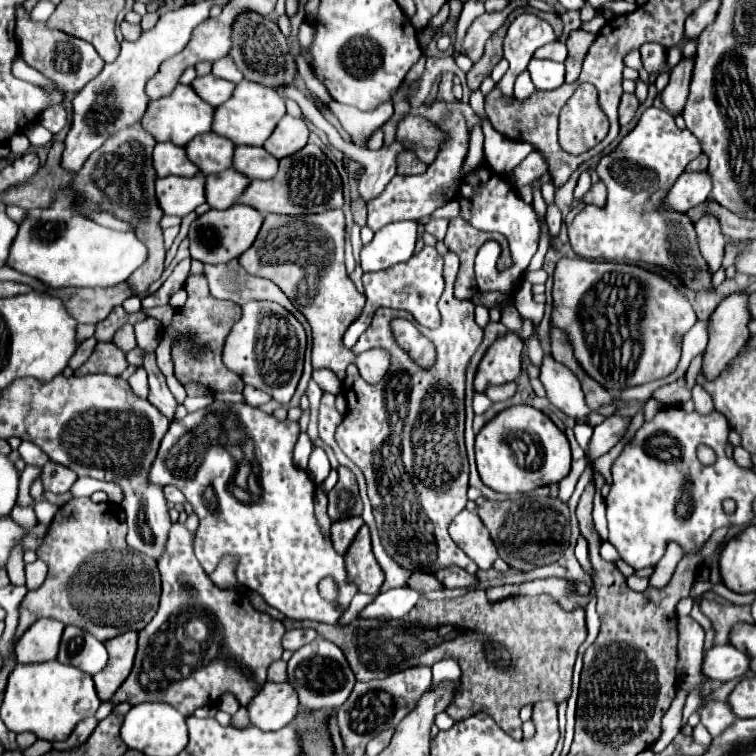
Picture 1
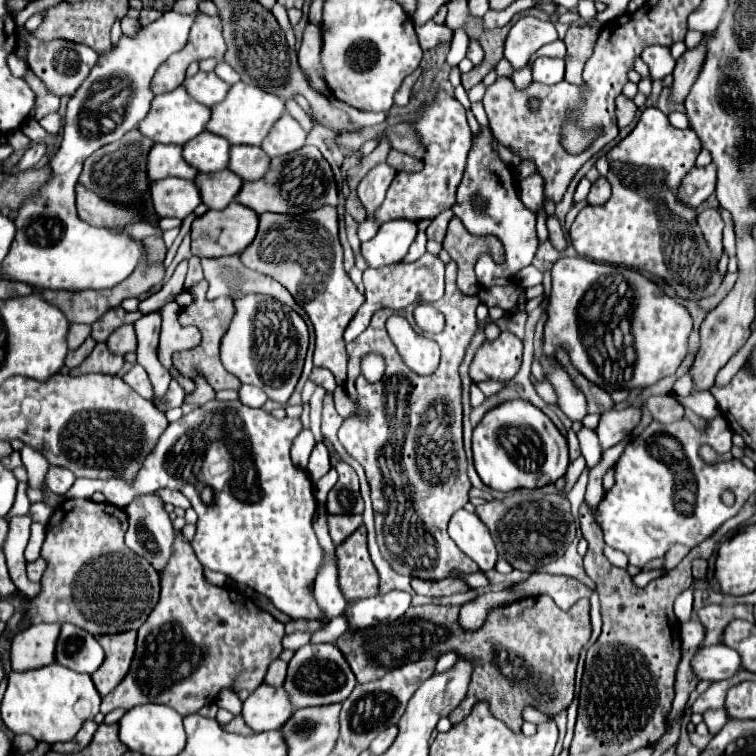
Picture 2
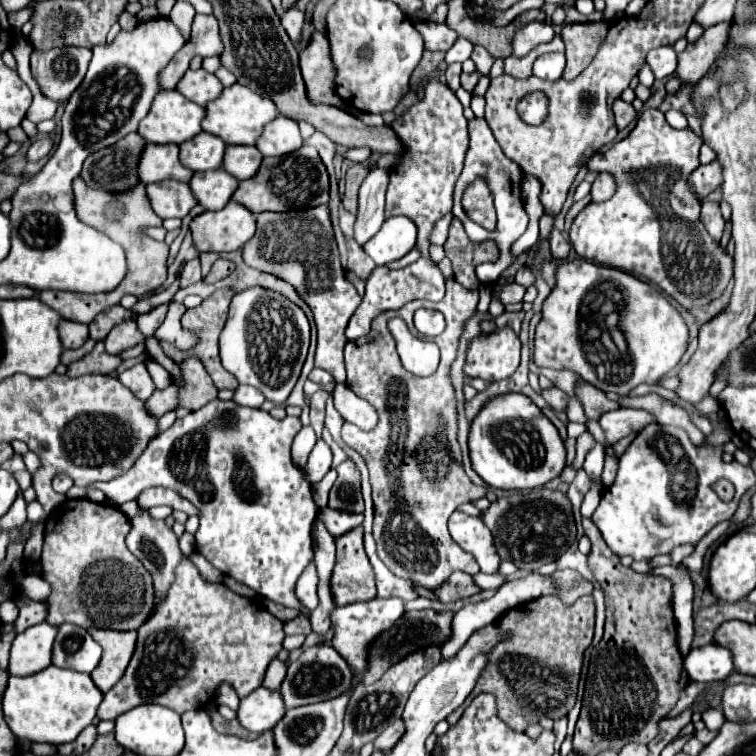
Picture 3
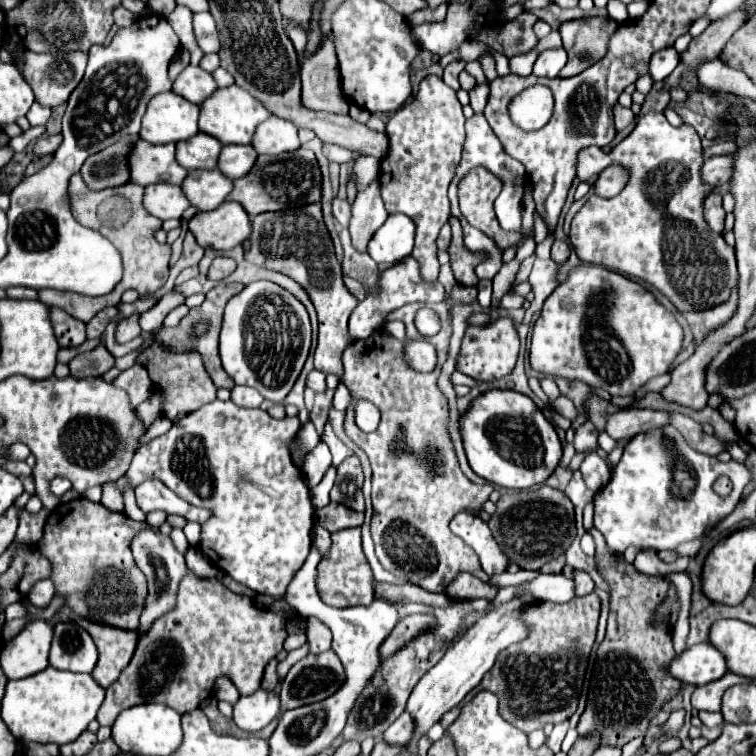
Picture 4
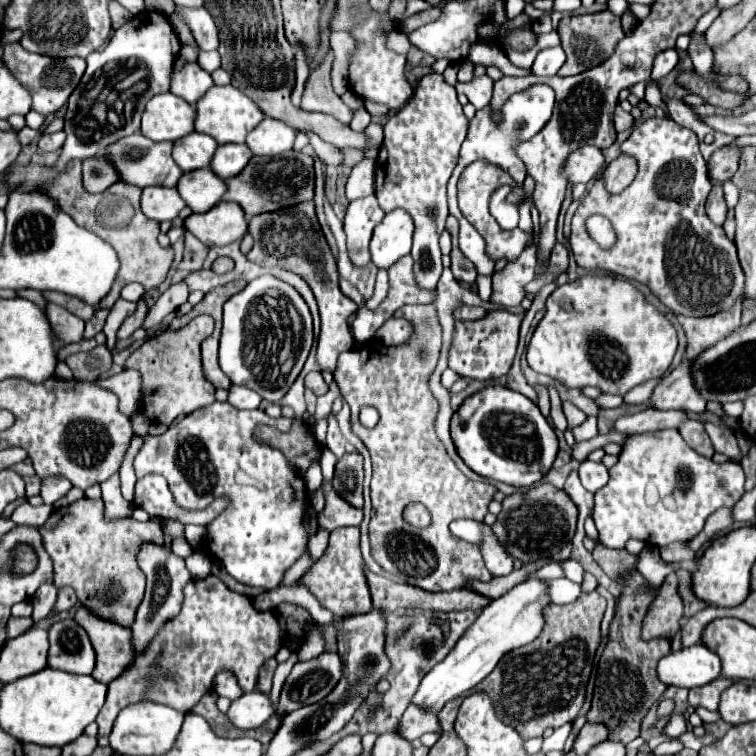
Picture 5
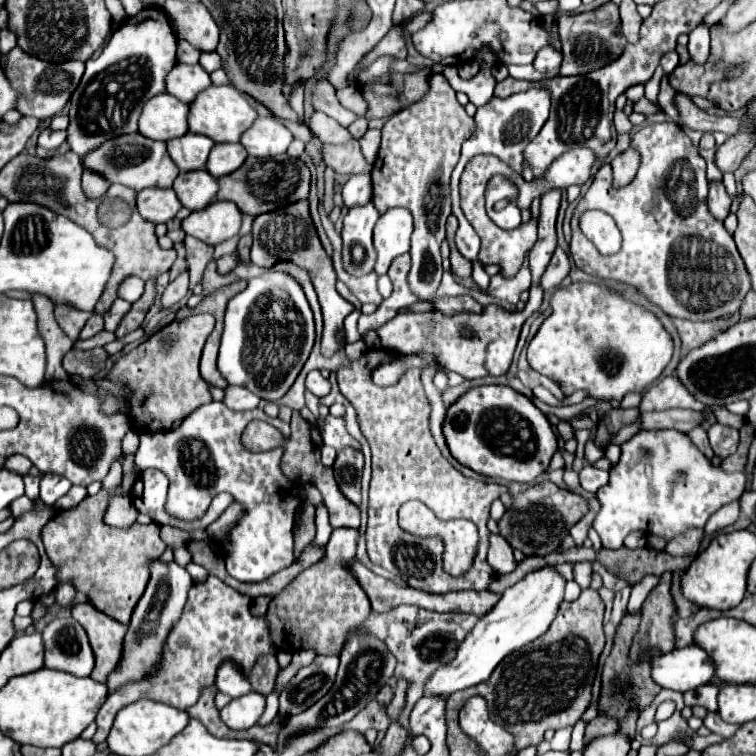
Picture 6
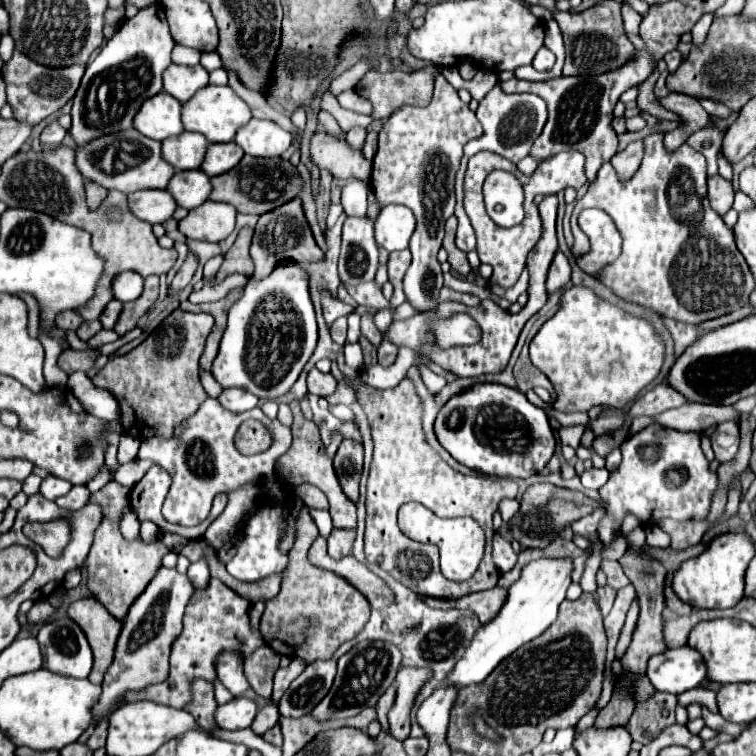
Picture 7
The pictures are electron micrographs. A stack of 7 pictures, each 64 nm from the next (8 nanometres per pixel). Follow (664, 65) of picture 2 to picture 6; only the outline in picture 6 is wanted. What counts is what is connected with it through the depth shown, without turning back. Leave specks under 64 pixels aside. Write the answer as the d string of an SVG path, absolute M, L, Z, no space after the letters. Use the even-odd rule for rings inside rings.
M672 50L672 52L666 52L664 56L662 56L662 60L660 60L660 66L662 66L662 70L664 70L664 74L670 74L676 66L678 66L678 54Z

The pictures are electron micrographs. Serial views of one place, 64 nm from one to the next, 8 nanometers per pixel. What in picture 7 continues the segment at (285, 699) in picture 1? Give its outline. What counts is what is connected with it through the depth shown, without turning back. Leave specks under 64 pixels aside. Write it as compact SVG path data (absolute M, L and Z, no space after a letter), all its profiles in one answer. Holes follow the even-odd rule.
M234 698L216 710L216 722L224 730L250 728L258 714L258 704L250 698Z

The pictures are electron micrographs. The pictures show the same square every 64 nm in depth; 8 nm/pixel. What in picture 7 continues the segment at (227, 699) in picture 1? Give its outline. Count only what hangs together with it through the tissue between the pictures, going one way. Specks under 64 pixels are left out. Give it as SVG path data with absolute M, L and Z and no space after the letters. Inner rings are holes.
M224 652L224 656L216 662L216 672L218 680L232 692L232 696L242 696L250 688L242 670L242 660L236 652Z

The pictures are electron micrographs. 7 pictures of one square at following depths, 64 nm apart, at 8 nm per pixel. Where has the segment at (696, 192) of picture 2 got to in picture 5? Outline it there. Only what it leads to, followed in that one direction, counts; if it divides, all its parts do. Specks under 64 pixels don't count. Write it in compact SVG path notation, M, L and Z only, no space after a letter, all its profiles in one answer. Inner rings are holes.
M720 148L716 150L708 160L708 176L712 182L726 182L730 180L738 170L740 160L740 148Z

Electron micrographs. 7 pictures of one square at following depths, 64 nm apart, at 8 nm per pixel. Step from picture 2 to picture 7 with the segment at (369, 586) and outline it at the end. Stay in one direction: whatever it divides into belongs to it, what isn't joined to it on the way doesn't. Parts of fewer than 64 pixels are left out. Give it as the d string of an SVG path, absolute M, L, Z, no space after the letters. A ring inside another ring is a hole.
M332 530L330 538L328 538L328 554L332 558L344 558L352 554L352 546L354 546L354 538L356 538L356 530ZM294 546L288 556L290 564L284 570L282 590L266 602L260 630L268 646L278 654L304 656L308 664L318 658L332 658L346 640L352 640L364 628L370 616L370 604L346 578L308 564Z

